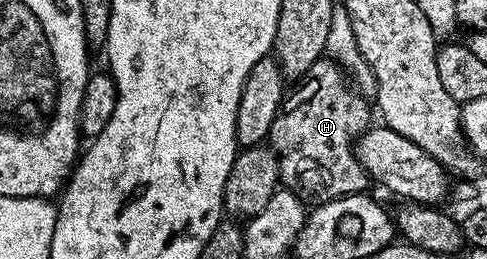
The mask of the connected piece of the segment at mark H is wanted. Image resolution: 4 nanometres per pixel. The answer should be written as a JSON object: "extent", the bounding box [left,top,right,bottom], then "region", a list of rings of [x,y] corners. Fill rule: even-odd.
{"extent":[269,56,372,204],"region":[[[327,56],[317,59],[313,68],[305,72],[305,76],[296,86],[299,87],[292,94],[290,91],[284,97],[281,113],[277,120],[273,120],[269,139],[277,155],[280,183],[307,204],[318,204],[364,193],[368,189],[369,179],[365,168],[361,168],[353,147],[372,125],[372,107],[367,107],[366,100],[358,94],[360,91],[349,81],[343,67],[337,62],[332,62]]]}

